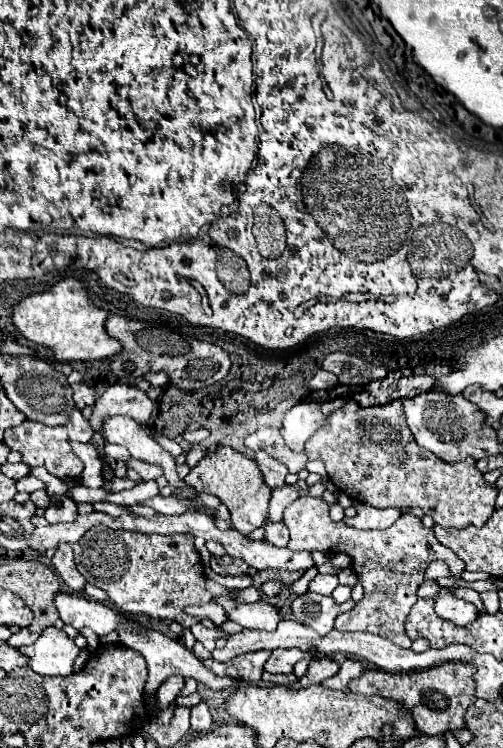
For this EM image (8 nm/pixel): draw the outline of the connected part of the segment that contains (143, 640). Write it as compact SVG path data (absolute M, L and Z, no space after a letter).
M119 628L117 630L119 632L119 644L123 644L123 646L127 646L127 648L133 648L133 650L137 650L147 662L149 662L149 680L147 680L147 684L145 684L145 700L149 700L151 696L155 696L155 692L159 690L159 686L169 678L169 676L175 676L175 674L181 674L183 678L189 678L189 676L193 676L197 682L203 682L203 684L207 684L209 688L213 688L213 690L221 690L221 688L235 688L237 684L239 684L239 680L233 680L233 678L221 678L221 676L215 676L213 672L209 672L203 664L201 664L201 660L197 658L197 656L193 656L181 642L177 642L177 640L171 640L171 638L167 638L167 636L163 636L163 634L159 634L159 632L155 632L155 630L149 630L149 632L145 632L145 636L143 634L139 634L139 632L131 632L131 630L125 630L125 628Z

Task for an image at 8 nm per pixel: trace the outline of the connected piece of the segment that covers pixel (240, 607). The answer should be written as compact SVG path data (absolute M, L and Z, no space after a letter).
M219 596L219 598L215 598L215 602L225 608L227 620L237 622L243 628L273 630L281 622L279 610L263 600L257 600L253 604L245 604L245 602L233 600L229 596Z

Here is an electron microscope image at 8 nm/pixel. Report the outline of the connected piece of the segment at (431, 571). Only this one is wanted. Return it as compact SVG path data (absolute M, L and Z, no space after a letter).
M431 562L425 570L425 580L435 580L435 578L441 578L441 576L451 578L451 572L449 572L447 564L445 562Z

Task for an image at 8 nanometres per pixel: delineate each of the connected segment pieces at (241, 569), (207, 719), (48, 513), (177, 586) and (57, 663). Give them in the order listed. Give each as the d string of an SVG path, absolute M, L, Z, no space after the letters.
M211 556L211 568L213 572L217 572L219 576L229 576L229 574L247 574L249 566L243 560L233 560L231 556Z
M199 702L197 706L191 708L191 728L195 732L211 730L211 714L209 714L205 702Z
M53 498L49 508L45 510L45 518L49 524L57 522L73 522L77 520L77 508L75 502L69 498Z
M95 526L73 544L77 570L85 580L107 592L113 606L125 614L147 614L167 618L181 626L193 626L199 618L183 612L191 604L207 604L213 596L205 588L205 574L199 552L189 534L143 534Z
M53 626L45 628L35 644L17 650L29 658L29 668L39 676L69 676L79 656L79 648L73 640Z

